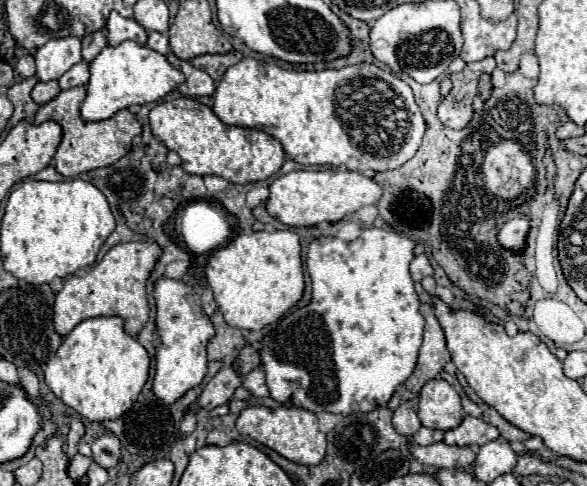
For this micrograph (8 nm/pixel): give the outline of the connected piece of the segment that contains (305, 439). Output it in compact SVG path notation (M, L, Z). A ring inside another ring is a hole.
M248 406L240 412L236 420L236 428L240 434L246 434L254 438L256 442L276 450L280 456L304 464L314 466L320 464L326 454L326 434L318 428L318 418L314 412L308 412L306 408L298 406L278 406L278 408L266 408L266 406Z

